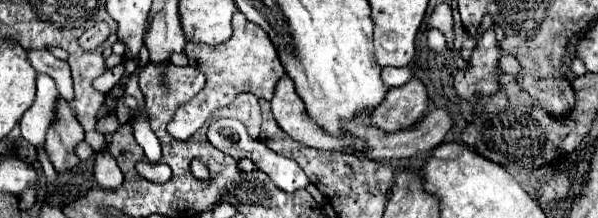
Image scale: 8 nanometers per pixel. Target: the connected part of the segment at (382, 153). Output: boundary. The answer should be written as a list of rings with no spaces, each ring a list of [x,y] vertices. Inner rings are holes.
[[[435,109],[431,113],[427,113],[427,117],[423,117],[417,125],[409,127],[409,129],[401,129],[401,131],[395,131],[395,133],[385,133],[377,127],[371,127],[371,125],[361,125],[357,121],[353,123],[347,123],[347,129],[353,133],[353,135],[359,135],[359,137],[365,137],[367,143],[369,143],[369,151],[367,151],[367,157],[369,159],[403,159],[403,157],[413,157],[417,153],[425,153],[425,151],[431,151],[435,149],[439,143],[443,143],[445,139],[445,133],[451,129],[451,117],[447,111],[443,109]]]

